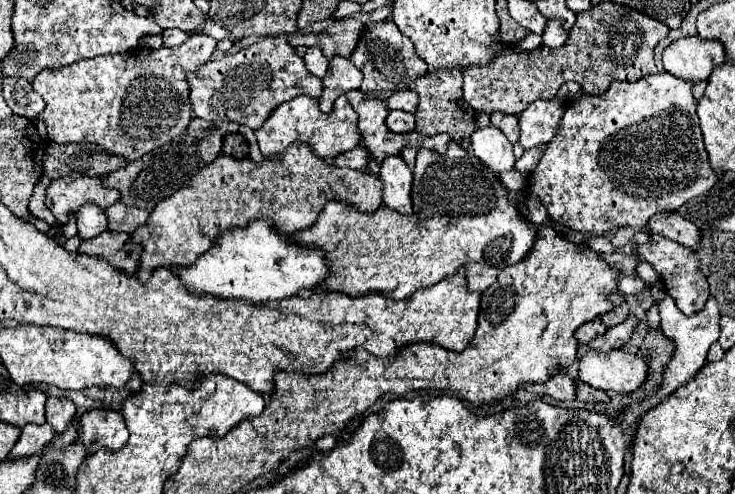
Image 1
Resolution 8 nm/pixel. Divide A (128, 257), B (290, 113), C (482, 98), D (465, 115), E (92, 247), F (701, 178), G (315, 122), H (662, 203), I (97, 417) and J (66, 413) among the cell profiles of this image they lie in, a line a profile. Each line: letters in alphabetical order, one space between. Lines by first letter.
A E
B G
C
D
F H
I
J

